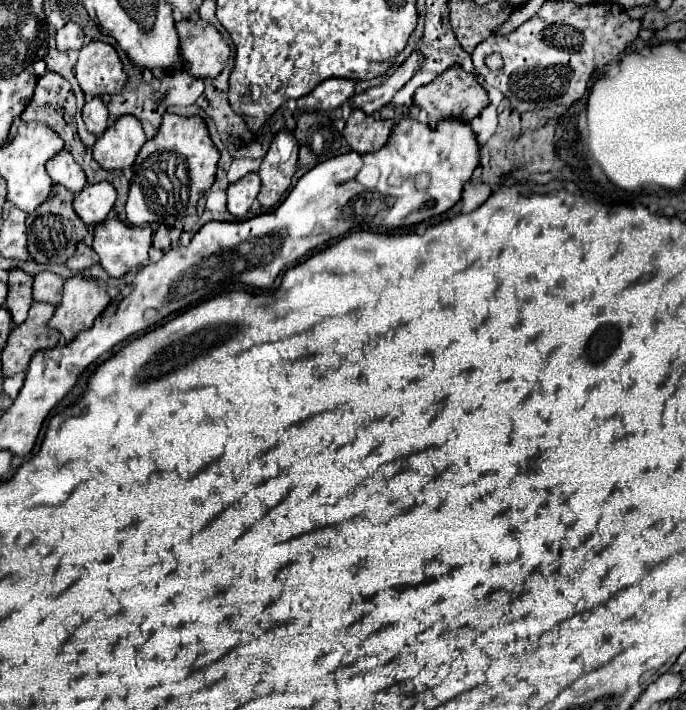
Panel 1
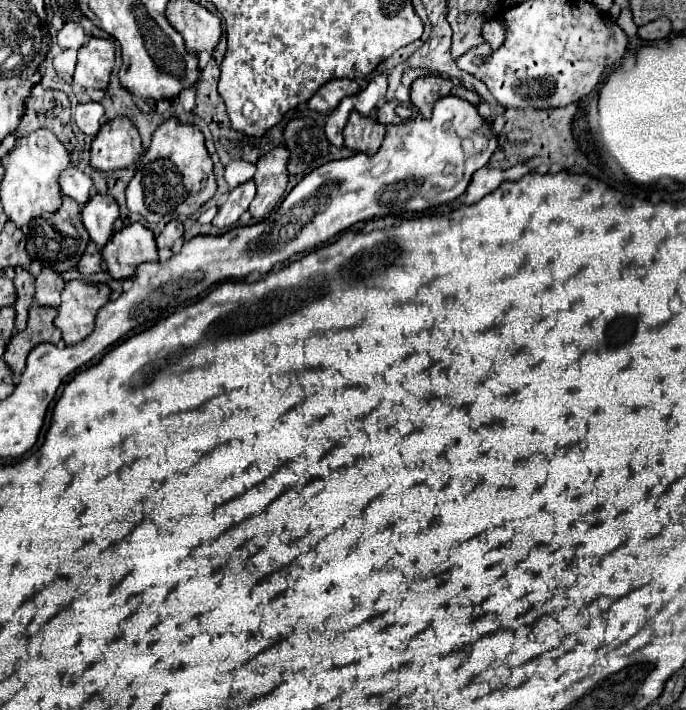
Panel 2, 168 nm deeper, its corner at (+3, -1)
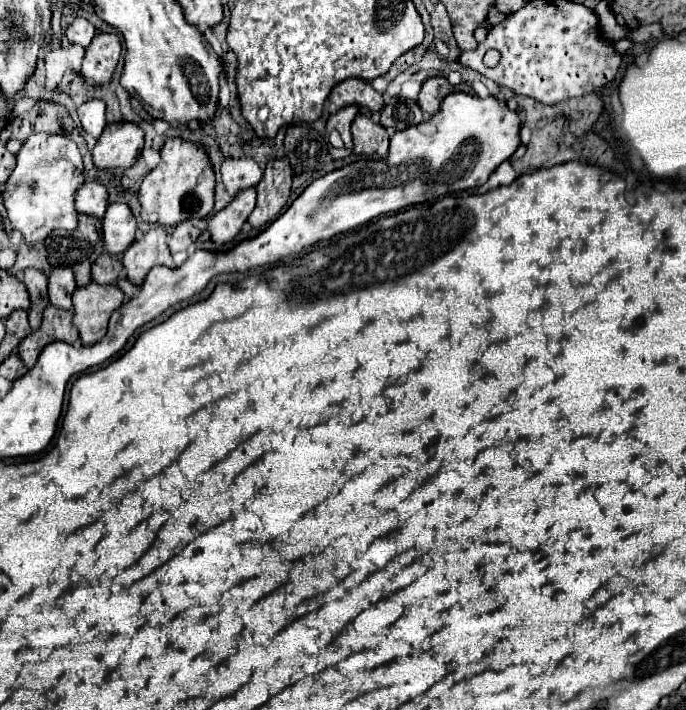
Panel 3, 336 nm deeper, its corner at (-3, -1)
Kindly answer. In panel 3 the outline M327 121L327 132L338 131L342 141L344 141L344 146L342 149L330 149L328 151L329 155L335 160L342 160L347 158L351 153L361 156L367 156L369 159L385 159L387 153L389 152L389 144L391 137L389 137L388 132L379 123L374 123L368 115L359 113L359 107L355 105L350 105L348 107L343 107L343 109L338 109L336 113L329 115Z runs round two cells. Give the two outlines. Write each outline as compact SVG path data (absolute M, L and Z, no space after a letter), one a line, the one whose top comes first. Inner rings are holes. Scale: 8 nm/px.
M350 105L338 109L336 113L330 114L327 121L327 132L338 131L344 146L342 149L330 149L329 155L335 160L342 160L353 153L353 140L351 136L351 125L356 115L359 115L359 107Z
M359 113L351 125L353 153L369 159L385 159L389 152L391 137L379 123L374 123L368 115Z

